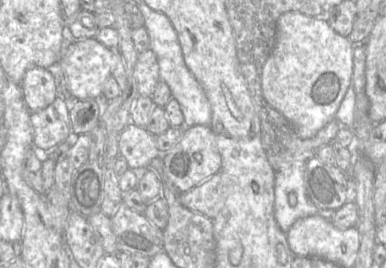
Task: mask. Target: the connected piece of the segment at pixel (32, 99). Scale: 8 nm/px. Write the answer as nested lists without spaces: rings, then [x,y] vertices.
[[[39,66],[25,72],[21,89],[24,102],[31,112],[46,108],[59,96],[52,72]]]

